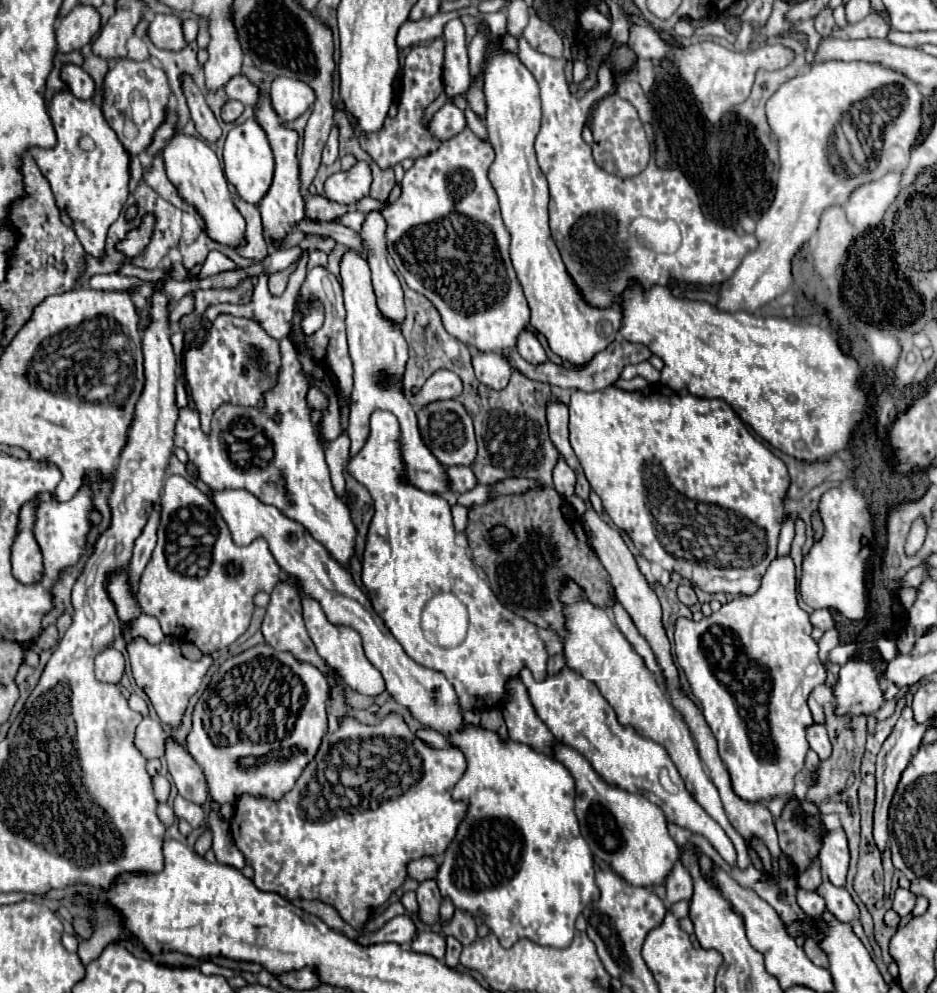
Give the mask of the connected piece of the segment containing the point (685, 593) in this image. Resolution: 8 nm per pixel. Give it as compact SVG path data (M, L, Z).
M683 582L683 584L679 584L679 588L677 588L677 596L679 596L679 600L681 600L683 604L687 604L687 606L693 606L693 604L697 604L697 596L695 596L695 592L693 592L693 586L691 586L689 582Z

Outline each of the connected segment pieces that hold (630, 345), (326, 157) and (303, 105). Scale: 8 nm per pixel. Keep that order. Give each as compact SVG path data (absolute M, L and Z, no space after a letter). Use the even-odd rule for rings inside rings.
M615 340L611 342L603 352L599 352L597 356L593 356L593 360L583 366L583 368L573 368L573 366L555 366L551 362L545 362L545 364L539 364L539 366L533 366L529 362L525 362L517 352L513 352L511 356L507 356L511 360L511 366L519 372L523 372L523 376L531 378L531 380L539 380L539 382L547 382L547 384L555 384L555 386L561 386L561 388L577 388L577 390L583 390L583 392L595 392L595 390L603 390L607 386L613 386L619 376L621 376L621 370L629 364L639 364L643 360L649 360L651 358L651 352L647 346L643 344L635 344L635 342L627 342L627 340Z
M333 125L331 128L331 134L329 134L329 140L327 140L327 144L325 144L325 148L323 148L322 152L322 164L325 166L329 166L329 164L333 164L339 157L339 130Z
M277 76L273 80L269 98L271 98L271 106L273 106L275 114L283 122L299 118L315 102L315 94L309 84L303 84L301 80L291 80L285 76Z

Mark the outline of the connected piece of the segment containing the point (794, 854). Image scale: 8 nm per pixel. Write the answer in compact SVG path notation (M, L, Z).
M791 800L783 808L783 814L775 820L775 828L779 832L779 846L797 866L797 874L801 874L817 856L821 846L821 836L825 834L825 826L819 818L819 810L811 802Z

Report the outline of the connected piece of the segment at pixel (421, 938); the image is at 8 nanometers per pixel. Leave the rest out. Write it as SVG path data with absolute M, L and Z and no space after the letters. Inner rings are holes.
M421 932L411 948L415 952L423 952L423 954L429 954L429 956L435 956L437 960L443 960L445 956L445 938L441 934L435 934L435 932Z

